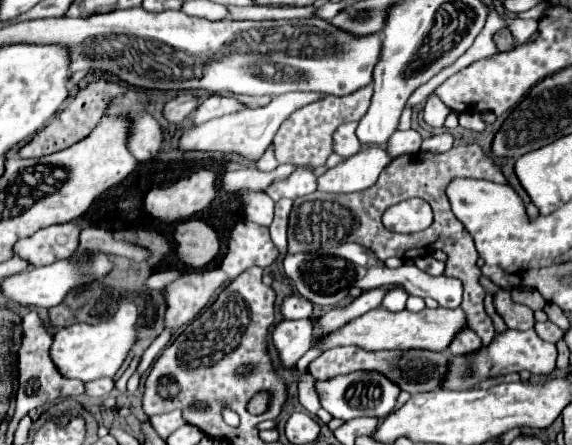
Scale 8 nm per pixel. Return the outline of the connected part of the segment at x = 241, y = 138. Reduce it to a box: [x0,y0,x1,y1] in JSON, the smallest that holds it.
[178,93,326,162]

